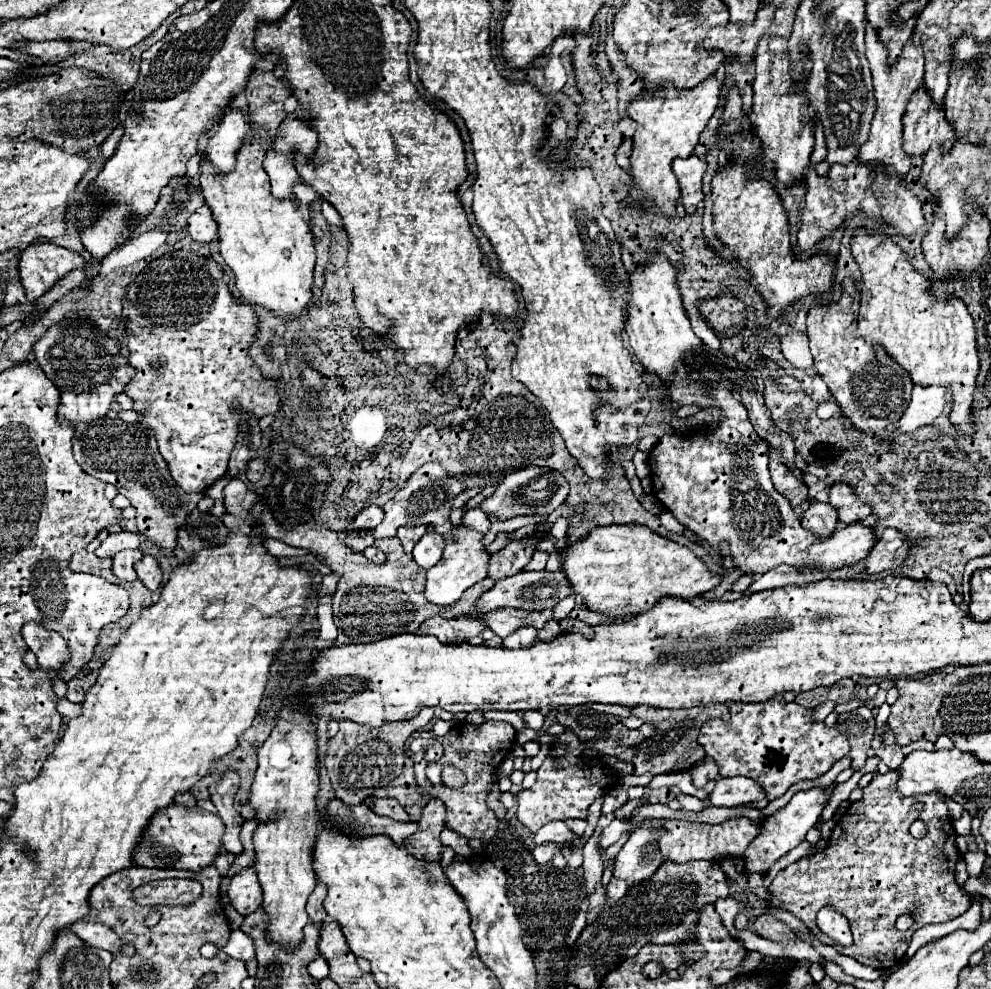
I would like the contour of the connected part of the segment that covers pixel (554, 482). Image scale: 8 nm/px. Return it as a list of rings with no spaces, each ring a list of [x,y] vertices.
[[[526,466],[508,474],[494,492],[494,496],[482,502],[482,510],[486,514],[494,512],[500,520],[508,520],[514,516],[540,516],[554,512],[560,504],[564,504],[566,496],[568,496],[568,482],[562,474],[550,468]]]

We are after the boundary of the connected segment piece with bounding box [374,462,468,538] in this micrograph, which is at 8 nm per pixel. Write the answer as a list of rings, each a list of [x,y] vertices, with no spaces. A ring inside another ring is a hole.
[[[430,462],[424,464],[422,468],[418,468],[404,484],[404,488],[400,492],[396,492],[396,496],[392,500],[388,500],[384,504],[384,520],[376,526],[374,536],[376,538],[392,538],[396,536],[398,526],[406,526],[406,524],[432,524],[438,534],[448,532],[448,528],[452,528],[450,524],[450,510],[452,510],[452,502],[458,494],[462,494],[466,490],[466,482],[456,480],[448,470],[442,468],[440,462]]]

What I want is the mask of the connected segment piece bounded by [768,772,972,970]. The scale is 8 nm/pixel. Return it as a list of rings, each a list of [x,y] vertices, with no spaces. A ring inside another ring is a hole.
[[[898,772],[876,774],[864,788],[864,798],[850,804],[834,826],[828,846],[816,856],[790,864],[768,888],[772,908],[788,910],[820,940],[822,932],[816,926],[818,910],[830,906],[844,914],[850,922],[854,942],[850,948],[842,948],[840,954],[876,970],[890,970],[896,966],[904,958],[912,934],[918,928],[954,920],[972,904],[970,896],[954,880],[958,848],[946,798],[940,794],[908,798],[892,790],[896,782]],[[916,802],[924,802],[924,810],[914,810]],[[914,820],[926,822],[928,834],[924,840],[914,840],[910,836],[908,828]],[[908,910],[916,912],[916,924],[900,932],[896,928],[896,918]]]

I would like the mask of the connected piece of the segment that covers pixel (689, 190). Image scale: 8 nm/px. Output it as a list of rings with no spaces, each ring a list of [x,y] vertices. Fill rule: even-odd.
[[[698,156],[682,158],[682,160],[676,158],[672,168],[674,168],[674,174],[676,174],[678,184],[680,184],[682,204],[686,208],[686,214],[694,214],[698,204],[704,198],[704,194],[702,194],[702,176],[706,172],[706,162],[700,160]]]

